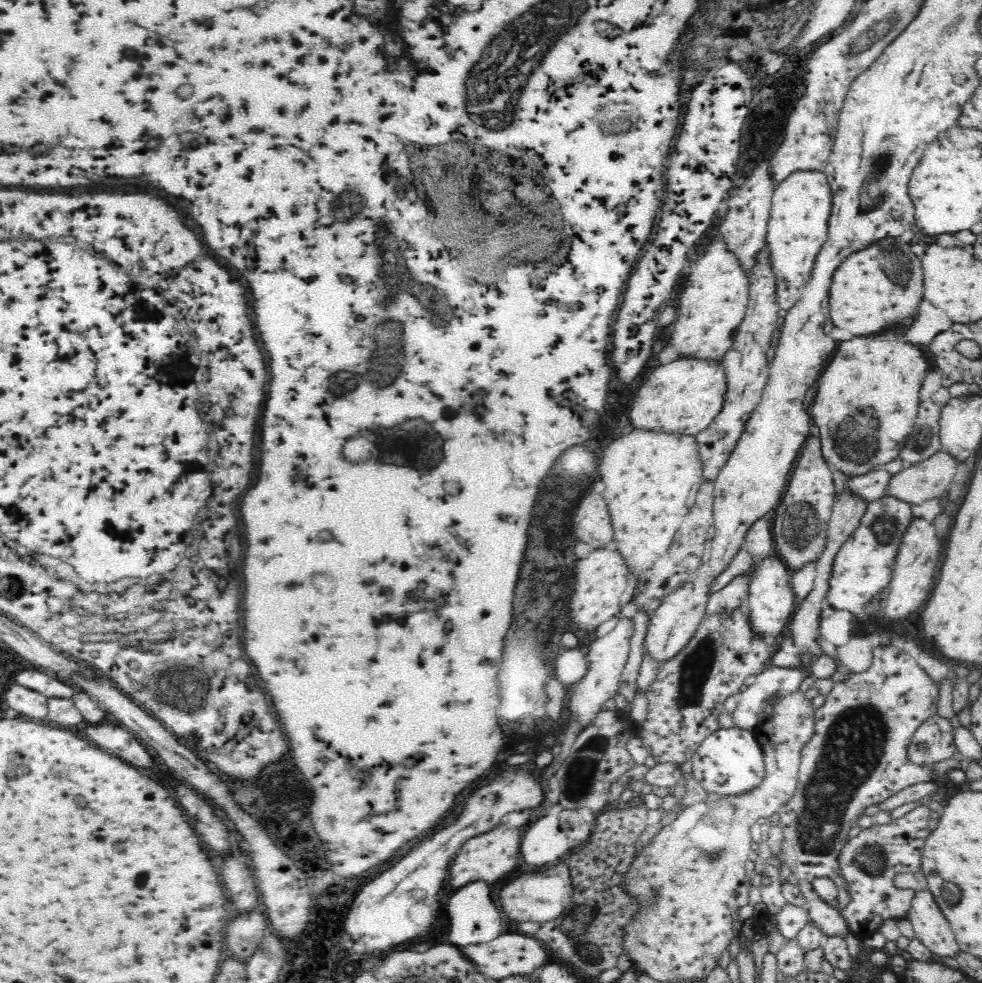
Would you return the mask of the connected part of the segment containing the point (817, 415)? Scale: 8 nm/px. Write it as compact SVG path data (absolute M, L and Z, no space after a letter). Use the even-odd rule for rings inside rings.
M894 328L876 336L858 336L848 342L840 342L836 348L836 356L830 360L828 368L825 367L814 384L806 409L811 415L811 420L818 424L818 430L822 432L820 438L824 458L840 479L863 475L877 468L888 469L897 466L904 442L914 431L913 426L917 421L922 400L921 388L925 376L931 370L931 362L923 346L918 348L902 338L904 332L906 328Z

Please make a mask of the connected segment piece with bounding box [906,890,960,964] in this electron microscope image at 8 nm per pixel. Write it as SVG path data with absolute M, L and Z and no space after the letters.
M928 890L914 895L906 918L912 923L915 938L938 960L951 964L956 962L948 960L956 958L960 950L956 944L956 936Z

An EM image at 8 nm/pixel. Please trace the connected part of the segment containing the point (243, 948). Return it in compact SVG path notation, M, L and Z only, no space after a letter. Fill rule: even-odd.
M260 910L231 916L225 932L225 944L228 944L232 956L247 960L266 936L266 928L266 916Z

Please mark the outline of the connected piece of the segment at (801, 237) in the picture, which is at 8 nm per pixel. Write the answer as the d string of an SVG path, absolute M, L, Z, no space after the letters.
M824 170L798 171L776 184L771 201L765 242L769 246L769 262L777 280L776 296L782 313L794 308L798 288L814 268L816 254L828 238L828 221L832 214L832 187Z

